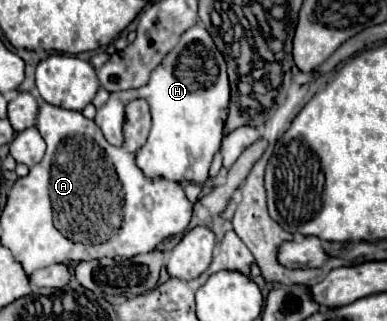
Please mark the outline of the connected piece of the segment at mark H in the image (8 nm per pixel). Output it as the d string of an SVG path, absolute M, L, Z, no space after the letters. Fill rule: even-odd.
M202 25L190 27L180 37L180 43L166 55L162 65L154 69L148 85L112 93L108 103L98 109L94 121L102 129L106 141L114 147L120 147L124 141L124 107L132 99L146 99L152 115L150 137L136 155L136 163L144 175L150 179L164 177L178 183L202 185L208 179L212 157L220 149L230 101L226 63L210 33Z

